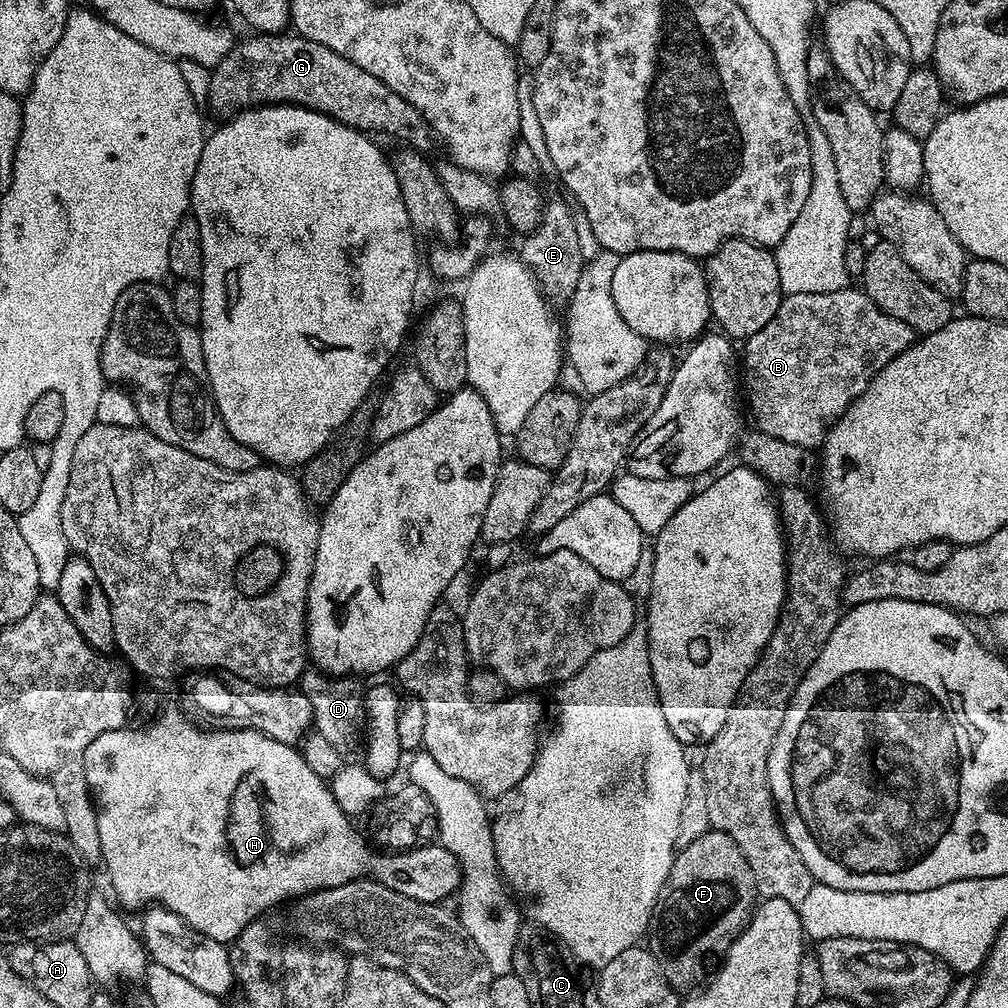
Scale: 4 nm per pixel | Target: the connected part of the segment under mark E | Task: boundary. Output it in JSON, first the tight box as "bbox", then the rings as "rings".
{"bbox":[518,199,586,302],"rings":[[[549,199],[536,229],[527,233],[523,240],[524,245],[518,249],[518,255],[536,275],[541,289],[553,301],[556,299],[564,302],[571,298],[586,263],[586,256],[580,253],[580,232],[576,229],[576,220],[572,217],[571,210],[560,200]]]}

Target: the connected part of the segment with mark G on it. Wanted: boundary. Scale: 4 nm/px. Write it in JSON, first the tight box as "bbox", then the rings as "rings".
{"bbox":[208,34,434,154],"rings":[[[252,34],[249,40],[233,43],[230,54],[226,54],[226,58],[222,58],[222,62],[218,62],[216,67],[211,69],[208,80],[208,104],[214,111],[220,115],[220,118],[231,118],[237,112],[247,112],[249,108],[259,108],[265,104],[297,104],[299,108],[309,108],[315,112],[326,114],[330,118],[334,118],[338,122],[342,122],[351,128],[357,128],[365,134],[377,134],[376,132],[385,132],[388,136],[393,136],[396,140],[401,140],[401,145],[407,146],[409,149],[415,150],[421,154],[428,154],[434,145],[434,137],[432,128],[422,118],[422,114],[414,106],[410,106],[410,102],[406,102],[406,98],[402,98],[398,94],[394,94],[385,84],[374,74],[366,74],[366,70],[362,70],[362,66],[354,66],[354,62],[350,62],[346,58],[342,58],[338,54],[334,54],[334,50],[330,50],[326,46],[322,46],[313,40],[307,40],[305,36],[299,34]]]}

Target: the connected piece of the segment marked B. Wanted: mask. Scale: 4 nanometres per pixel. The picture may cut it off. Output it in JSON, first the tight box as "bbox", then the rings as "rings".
{"bbox":[742,286,914,450],"rings":[[[855,286],[827,292],[821,296],[784,296],[778,306],[778,314],[774,314],[774,318],[770,318],[770,322],[766,322],[766,326],[762,326],[762,330],[758,330],[758,332],[760,336],[768,336],[768,340],[754,340],[748,337],[743,345],[743,348],[745,347],[744,360],[742,356],[742,384],[745,389],[748,387],[748,404],[752,407],[753,418],[756,419],[755,427],[768,435],[773,435],[777,442],[794,443],[807,450],[819,449],[823,445],[824,437],[828,435],[828,429],[835,424],[836,419],[860,397],[860,393],[868,389],[872,379],[889,362],[898,358],[898,354],[902,354],[902,350],[906,350],[914,343],[913,330],[910,326],[906,326],[906,322],[898,322],[898,318],[890,318],[890,314],[886,314],[881,308],[874,306],[872,299]]]}

